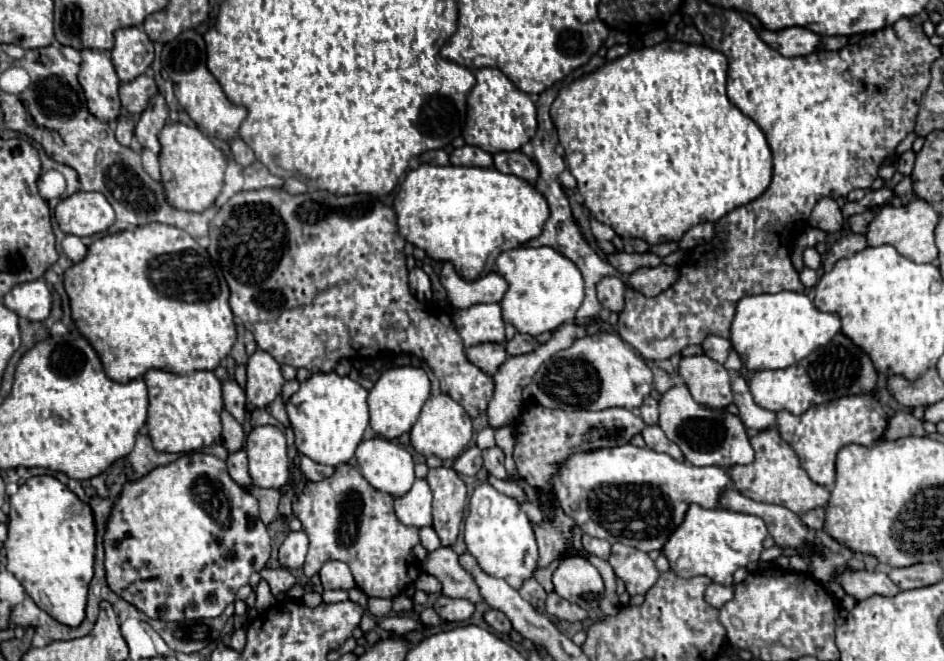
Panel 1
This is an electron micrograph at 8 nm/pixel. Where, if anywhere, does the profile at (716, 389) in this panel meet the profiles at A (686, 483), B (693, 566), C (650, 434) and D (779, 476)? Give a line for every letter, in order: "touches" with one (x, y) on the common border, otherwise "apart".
A: apart
B: apart
C: apart
D: apart

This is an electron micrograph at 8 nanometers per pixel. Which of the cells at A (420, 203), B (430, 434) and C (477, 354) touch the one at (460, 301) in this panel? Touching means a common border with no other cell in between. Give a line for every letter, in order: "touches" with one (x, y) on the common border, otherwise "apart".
A: touches (463, 276)
B: apart
C: apart

